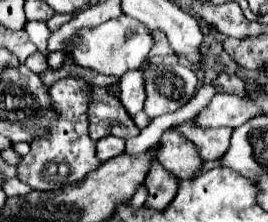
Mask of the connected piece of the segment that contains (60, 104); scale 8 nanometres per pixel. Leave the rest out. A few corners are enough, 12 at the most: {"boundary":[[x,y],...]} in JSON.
{"boundary":[[83,78],[49,88],[57,120],[33,138],[17,178],[61,190],[101,164]]}

